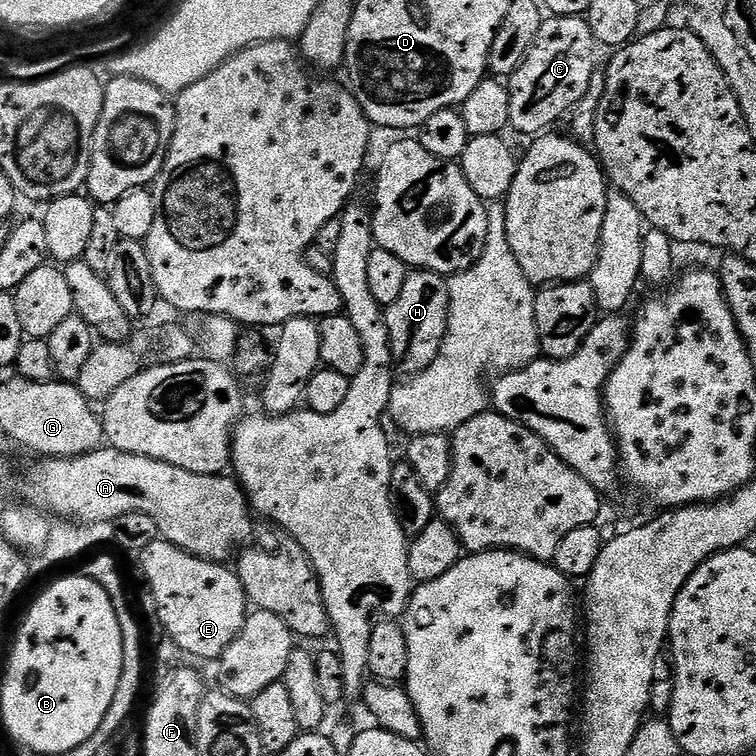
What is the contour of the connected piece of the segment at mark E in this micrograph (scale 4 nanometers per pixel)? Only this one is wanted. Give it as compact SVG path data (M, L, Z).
M163 538L143 548L138 560L166 636L189 657L219 661L242 630L250 611L250 601L235 571L227 563L203 560Z

